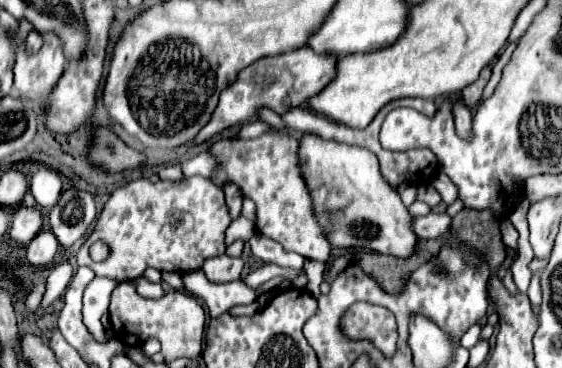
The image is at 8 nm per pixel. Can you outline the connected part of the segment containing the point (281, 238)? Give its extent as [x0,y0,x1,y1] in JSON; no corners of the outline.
[209,134,331,262]

